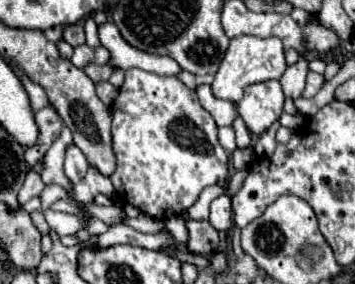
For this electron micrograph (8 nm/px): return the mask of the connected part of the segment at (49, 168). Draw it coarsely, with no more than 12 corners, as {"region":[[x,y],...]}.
{"region":[[63,128],[43,158],[41,178],[59,184],[69,194],[73,186],[65,180],[63,158],[73,144],[69,128]]}

